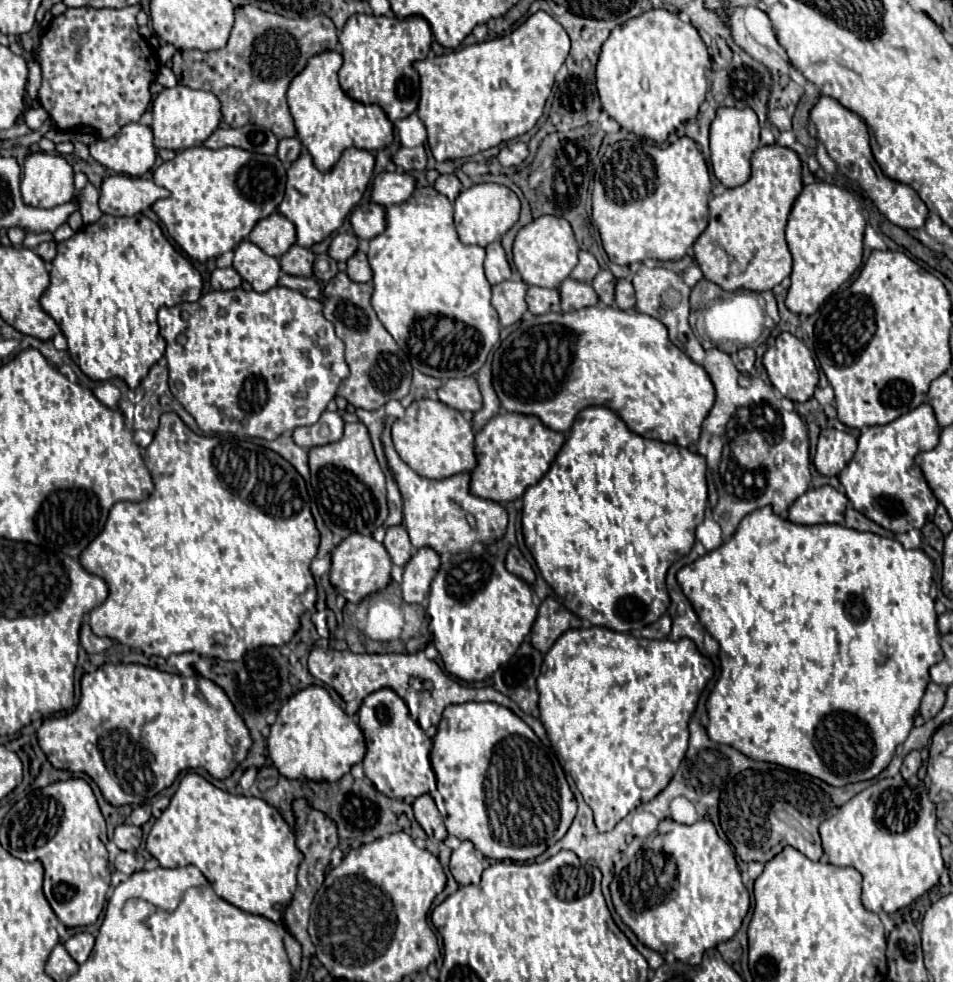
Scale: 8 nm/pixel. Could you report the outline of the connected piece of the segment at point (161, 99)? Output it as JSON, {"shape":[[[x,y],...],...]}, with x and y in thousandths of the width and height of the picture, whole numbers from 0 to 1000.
{"shape":[[[186,86],[184,90],[173,90],[163,102],[161,102],[161,147],[163,151],[175,151],[175,153],[194,153],[203,149],[213,149],[217,138],[230,128],[232,124],[232,108],[226,96],[203,92],[192,86]]]}

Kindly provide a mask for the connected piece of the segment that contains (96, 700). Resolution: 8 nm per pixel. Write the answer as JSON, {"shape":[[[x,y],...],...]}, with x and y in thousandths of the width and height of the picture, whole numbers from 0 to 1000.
{"shape":[[[108,676],[100,684],[87,686],[85,711],[79,723],[70,729],[47,733],[39,752],[60,784],[91,788],[116,821],[152,819],[198,782],[215,782],[224,792],[236,794],[263,762],[261,743],[234,701],[207,686],[188,688],[148,676]]]}

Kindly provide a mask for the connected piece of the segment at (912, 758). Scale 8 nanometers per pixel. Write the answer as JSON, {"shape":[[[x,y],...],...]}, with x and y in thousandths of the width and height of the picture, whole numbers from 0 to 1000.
{"shape":[[[958,764],[958,766],[954,766],[954,768],[950,770],[950,774],[948,774],[948,778],[945,778],[945,790],[948,790],[950,794],[954,794],[956,790],[962,788],[964,782],[966,782],[966,768],[964,768],[962,764]]]}

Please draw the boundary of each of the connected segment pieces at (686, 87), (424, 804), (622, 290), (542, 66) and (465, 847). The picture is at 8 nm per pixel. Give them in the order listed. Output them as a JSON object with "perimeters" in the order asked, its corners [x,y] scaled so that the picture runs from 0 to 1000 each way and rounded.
{"perimeters":[[[[698,8],[675,12],[645,26],[633,43],[624,88],[633,112],[656,132],[694,147],[712,126],[731,118],[744,81],[744,55],[733,33]]],[[[444,809],[433,817],[433,827],[435,827],[438,837],[442,839],[442,843],[450,851],[454,851],[459,855],[467,855],[469,853],[465,831],[461,829],[461,825],[459,825],[459,821],[456,821],[456,817],[454,817],[454,813],[450,809]]],[[[647,285],[645,289],[645,308],[652,316],[662,316],[666,312],[666,295],[660,285]]],[[[566,10],[536,35],[435,63],[442,77],[438,118],[448,130],[459,165],[490,161],[555,134],[570,118],[582,75],[597,55],[591,26]]],[[[484,857],[480,866],[473,870],[473,890],[482,900],[503,900],[507,880],[498,870],[498,864],[494,857]]]]}

